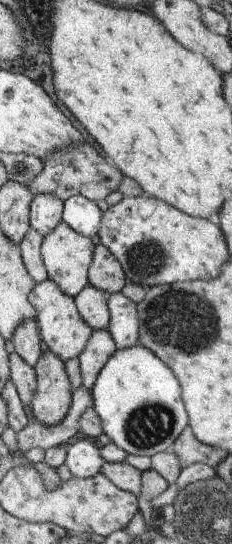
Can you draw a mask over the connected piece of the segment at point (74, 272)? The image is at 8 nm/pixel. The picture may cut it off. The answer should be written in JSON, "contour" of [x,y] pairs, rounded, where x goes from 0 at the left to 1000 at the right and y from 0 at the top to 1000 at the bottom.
{"contour":[[[263,408],[220,428],[190,436],[172,467],[207,502],[207,513],[246,522],[254,535],[323,550],[379,526],[379,494],[414,456],[392,438],[319,426]]]}

